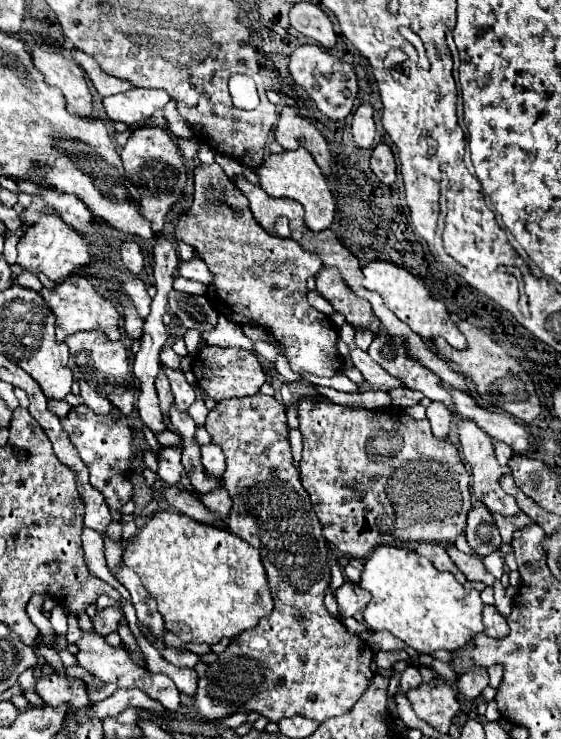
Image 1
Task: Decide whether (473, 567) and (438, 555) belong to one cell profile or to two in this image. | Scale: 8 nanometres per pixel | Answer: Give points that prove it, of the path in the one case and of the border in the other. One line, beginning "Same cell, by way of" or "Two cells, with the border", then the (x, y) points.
Two cells, with the border (447, 546), (446, 549), (450, 559), (465, 574), (467, 581)

